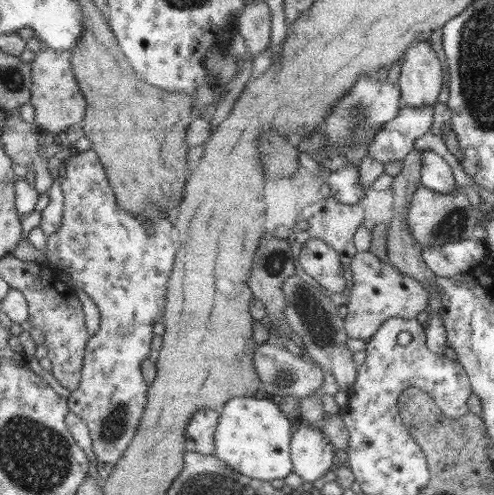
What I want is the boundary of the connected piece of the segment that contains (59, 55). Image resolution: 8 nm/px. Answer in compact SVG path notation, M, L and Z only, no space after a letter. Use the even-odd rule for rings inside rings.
M44 47L39 54L36 54L30 65L34 78L30 103L36 109L36 126L45 133L61 137L73 124L84 121L88 109L88 102L76 79L72 51Z

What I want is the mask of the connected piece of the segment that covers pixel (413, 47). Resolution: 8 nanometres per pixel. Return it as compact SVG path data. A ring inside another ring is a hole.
M426 41L411 43L402 54L401 68L396 85L400 98L405 101L406 107L425 108L437 101L441 90L441 64L435 53Z

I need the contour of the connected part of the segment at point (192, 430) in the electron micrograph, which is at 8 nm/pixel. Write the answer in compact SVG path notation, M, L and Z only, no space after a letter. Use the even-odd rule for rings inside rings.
M198 408L186 431L186 447L191 452L214 454L214 433L219 414L210 408Z

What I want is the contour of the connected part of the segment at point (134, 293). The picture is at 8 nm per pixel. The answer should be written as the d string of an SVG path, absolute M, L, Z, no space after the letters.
M89 149L75 152L62 166L64 175L59 184L64 192L64 219L62 227L46 239L46 256L54 262L58 269L66 272L75 286L82 288L97 303L101 313L100 329L88 340L84 356L81 386L71 392L68 405L71 412L78 414L90 428L94 453L97 455L97 470L102 479L108 479L115 465L124 456L124 452L132 444L138 426L141 424L148 405L148 382L142 373L142 364L151 356L153 328L155 322L164 318L168 298L168 284L172 278L173 267L181 251L180 233L174 225L174 213L165 210L165 218L155 220L153 236L147 236L147 230L133 214L121 208L114 194L104 165L99 156Z

